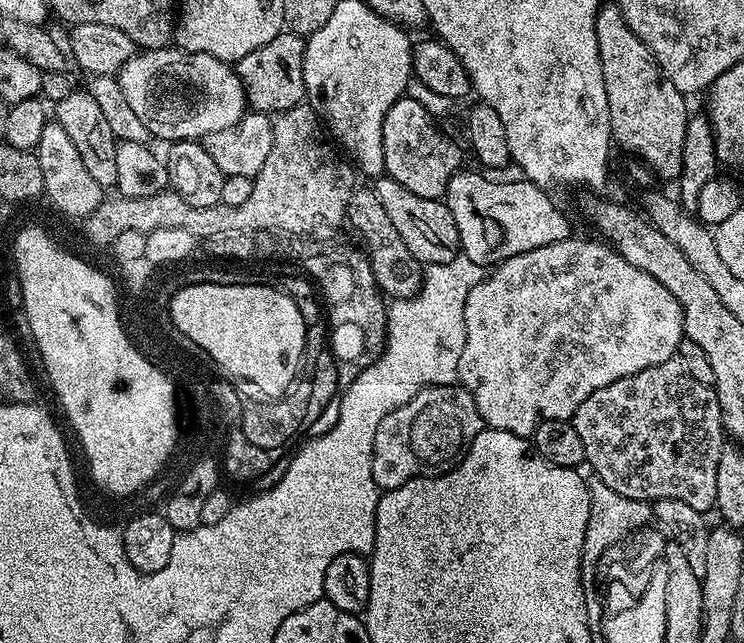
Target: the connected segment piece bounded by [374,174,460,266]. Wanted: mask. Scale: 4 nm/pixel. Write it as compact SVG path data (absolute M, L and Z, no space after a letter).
M387 174L375 181L374 190L378 194L378 202L382 202L382 207L390 217L390 223L397 228L402 242L406 242L410 254L414 254L421 265L450 262L460 252L458 226L454 226L454 214L450 214L443 199L418 198L418 194L410 194L402 182Z

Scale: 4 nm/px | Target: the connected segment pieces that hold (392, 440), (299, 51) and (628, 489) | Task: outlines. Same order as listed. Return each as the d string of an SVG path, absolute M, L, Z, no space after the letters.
M439 384L436 388L423 388L416 396L410 398L402 406L398 406L378 426L378 434L374 434L374 450L372 451L372 469L374 482L382 490L397 488L419 476L438 476L452 471L460 459L470 450L474 438L486 427L478 414L478 406L474 406L474 398L465 388L456 384Z
M287 30L270 38L266 46L250 50L246 58L235 61L236 73L244 82L248 93L248 108L253 112L279 114L290 110L305 99L304 95L304 45L305 37Z
M679 358L667 360L658 366L650 366L646 370L638 370L638 374L618 378L618 382L610 382L610 386L602 386L602 390L594 390L594 394L590 394L590 398L586 398L586 402L582 402L582 406L578 406L578 410L572 415L571 422L574 430L578 430L578 434L582 438L584 459L587 467L592 467L591 475L606 482L606 486L610 486L610 490L614 490L614 494L622 494L622 498L634 498L645 502L655 502L662 498L678 498L678 502L686 502L686 506L694 506L694 510L705 514L711 513L715 509L716 495L718 494L718 454L722 454L722 446L726 442L722 410L716 397L715 387L698 382L698 378L692 377L690 370L686 370L686 366Z

